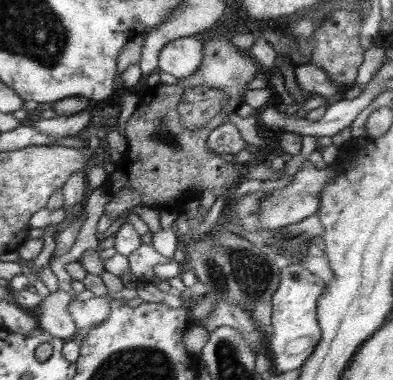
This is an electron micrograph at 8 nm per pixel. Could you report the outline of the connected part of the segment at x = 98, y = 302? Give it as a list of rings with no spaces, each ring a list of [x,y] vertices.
[[[110,294],[106,297],[93,297],[86,301],[77,301],[76,298],[73,298],[67,306],[67,310],[69,310],[76,327],[91,329],[99,323],[105,322],[105,319],[109,318],[112,297],[113,295]]]

